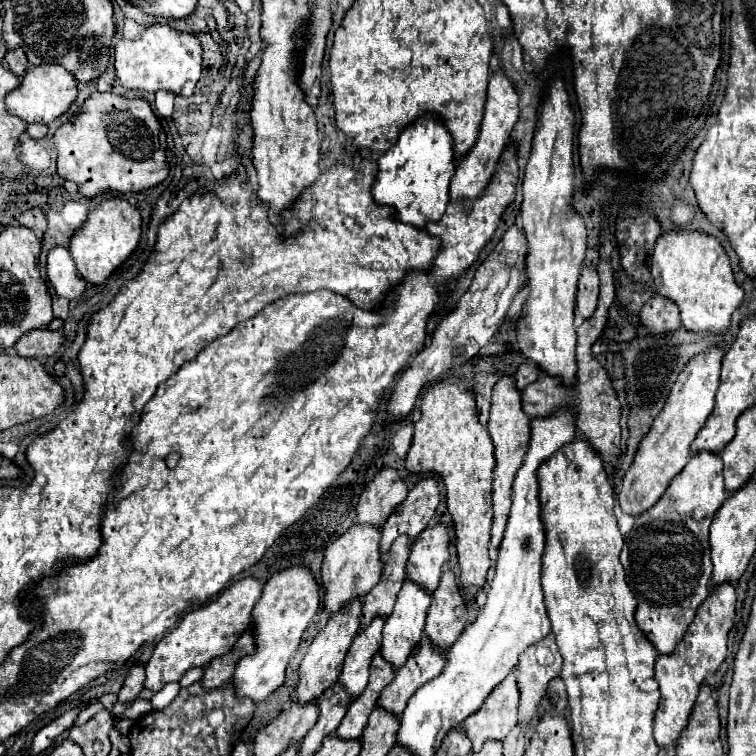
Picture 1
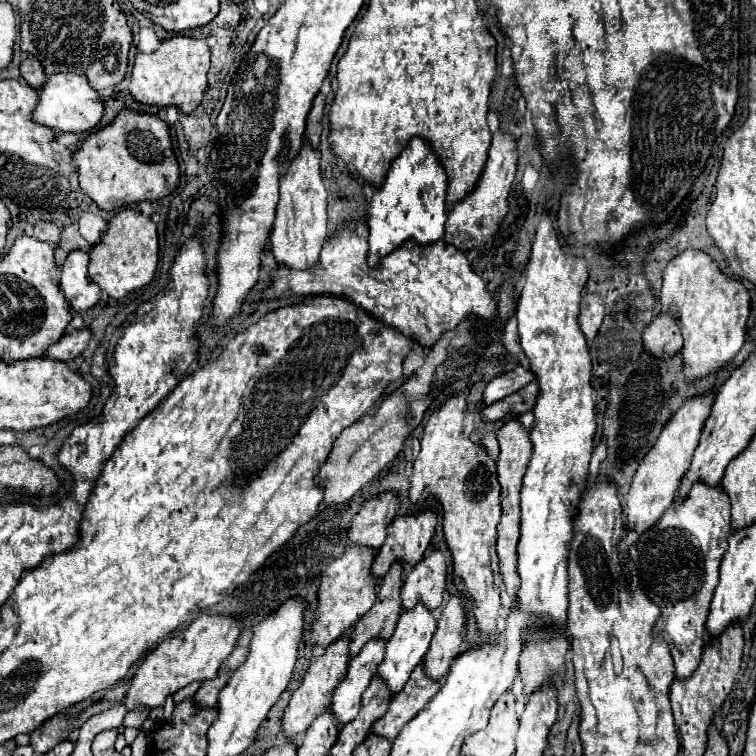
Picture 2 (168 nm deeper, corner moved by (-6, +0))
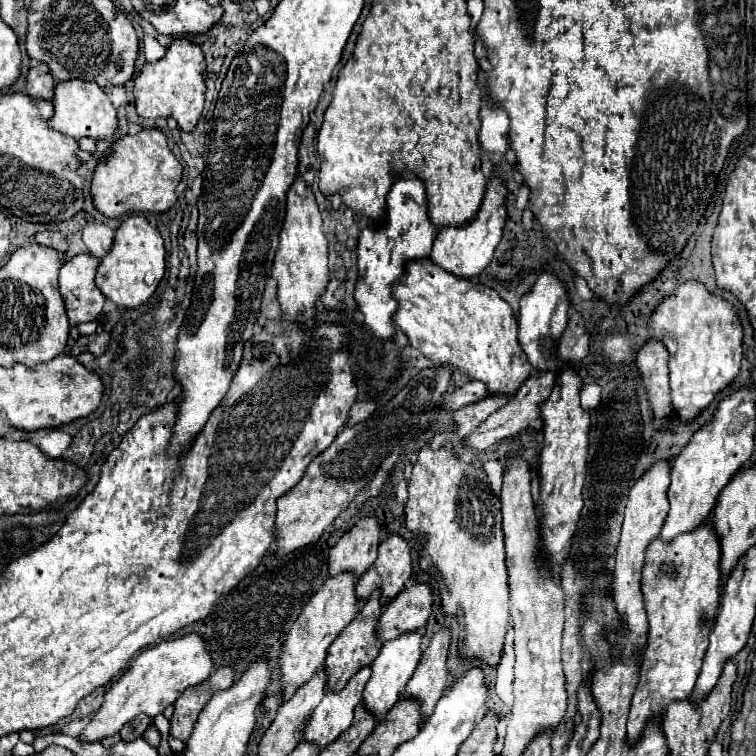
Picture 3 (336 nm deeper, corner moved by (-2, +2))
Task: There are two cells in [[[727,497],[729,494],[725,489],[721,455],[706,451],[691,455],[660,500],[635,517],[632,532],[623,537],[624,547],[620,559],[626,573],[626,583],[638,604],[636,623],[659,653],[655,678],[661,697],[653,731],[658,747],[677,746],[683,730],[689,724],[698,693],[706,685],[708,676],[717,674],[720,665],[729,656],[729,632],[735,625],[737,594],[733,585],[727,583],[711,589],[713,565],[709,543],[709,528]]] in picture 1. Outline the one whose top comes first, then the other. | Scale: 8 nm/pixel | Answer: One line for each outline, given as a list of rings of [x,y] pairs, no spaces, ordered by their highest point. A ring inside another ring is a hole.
[[[706,451],[691,455],[660,500],[635,517],[632,532],[623,537],[620,559],[638,604],[636,623],[659,654],[675,653],[698,608],[710,595],[713,565],[709,528],[727,497],[721,455]]]
[[[724,583],[713,588],[707,600],[700,605],[692,625],[672,655],[659,654],[655,664],[655,678],[661,692],[655,717],[653,736],[658,747],[676,747],[683,730],[689,724],[698,693],[706,685],[708,676],[714,676],[729,656],[729,632],[735,625],[736,598],[733,585]]]

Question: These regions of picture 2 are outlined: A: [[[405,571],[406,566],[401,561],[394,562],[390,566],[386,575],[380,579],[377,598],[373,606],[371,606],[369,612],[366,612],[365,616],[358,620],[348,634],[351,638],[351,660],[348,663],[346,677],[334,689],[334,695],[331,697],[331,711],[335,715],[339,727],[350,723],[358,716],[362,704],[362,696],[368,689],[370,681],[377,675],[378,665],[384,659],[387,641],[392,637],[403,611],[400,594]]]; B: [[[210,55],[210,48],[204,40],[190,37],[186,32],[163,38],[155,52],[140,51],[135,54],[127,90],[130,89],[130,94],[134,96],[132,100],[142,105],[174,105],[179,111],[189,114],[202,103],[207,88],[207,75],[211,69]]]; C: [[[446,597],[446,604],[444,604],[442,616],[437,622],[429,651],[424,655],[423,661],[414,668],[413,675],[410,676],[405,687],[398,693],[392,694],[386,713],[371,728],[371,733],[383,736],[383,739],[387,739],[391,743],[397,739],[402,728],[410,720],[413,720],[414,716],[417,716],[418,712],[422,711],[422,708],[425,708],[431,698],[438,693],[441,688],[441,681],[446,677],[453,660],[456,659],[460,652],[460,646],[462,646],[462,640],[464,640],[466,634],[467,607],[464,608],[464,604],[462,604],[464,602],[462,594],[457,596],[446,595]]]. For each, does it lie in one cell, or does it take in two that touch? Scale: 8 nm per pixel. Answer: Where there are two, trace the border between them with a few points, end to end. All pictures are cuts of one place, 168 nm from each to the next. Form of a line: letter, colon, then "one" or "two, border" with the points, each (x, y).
A: two, border (386, 641), (382, 638), (370, 639), (356, 655), (351, 657)
B: one
C: two, border (422, 662), (425, 673), (440, 681)

